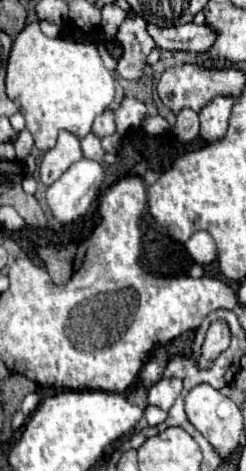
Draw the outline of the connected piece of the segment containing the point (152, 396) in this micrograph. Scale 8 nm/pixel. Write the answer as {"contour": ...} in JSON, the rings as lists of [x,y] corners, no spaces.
{"contour":[[[177,377],[161,379],[149,389],[149,405],[157,405],[157,407],[169,411],[171,405],[175,403],[175,399],[179,397],[181,389],[183,389],[181,379],[177,379]]]}

